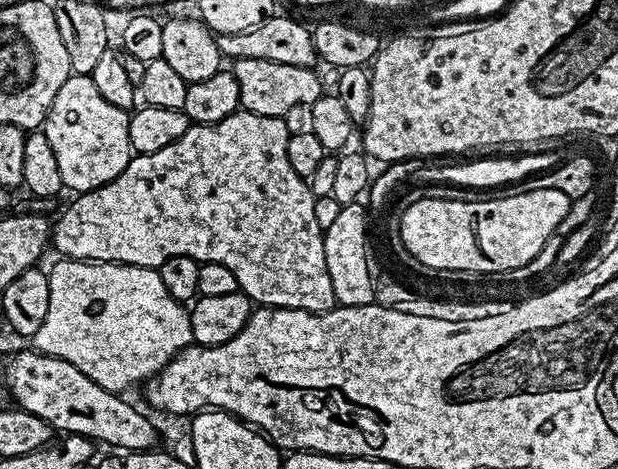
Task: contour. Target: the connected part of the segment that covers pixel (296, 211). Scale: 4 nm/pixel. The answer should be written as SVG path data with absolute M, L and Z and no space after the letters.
M237 110L226 118L220 118L214 124L191 123L190 129L179 140L172 142L172 146L164 146L164 150L156 150L156 154L140 156L131 155L128 166L115 180L100 186L91 192L80 192L73 197L74 201L57 213L58 221L52 224L52 248L59 253L59 257L67 260L89 260L99 264L131 264L141 268L158 268L168 258L187 256L197 260L199 264L220 262L220 266L228 266L232 274L236 274L239 289L250 297L255 305L268 308L295 308L309 312L326 312L335 307L336 301L332 294L332 278L328 278L328 262L324 262L324 229L320 222L316 222L314 202L316 197L310 192L309 183L292 170L288 163L288 138L291 125L286 125L283 117L264 117L260 114Z

